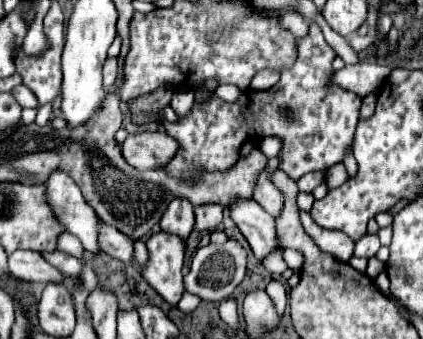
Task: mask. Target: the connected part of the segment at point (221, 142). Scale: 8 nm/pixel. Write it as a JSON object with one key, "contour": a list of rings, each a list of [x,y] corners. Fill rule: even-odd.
{"contour":[[[311,22],[309,34],[305,38],[295,38],[295,42],[295,64],[285,68],[281,72],[281,80],[269,90],[249,88],[241,92],[235,102],[225,102],[215,94],[211,100],[195,100],[191,112],[179,116],[177,122],[161,120],[159,112],[131,114],[133,124],[163,124],[165,132],[177,140],[179,152],[163,168],[169,176],[193,184],[207,172],[227,172],[239,162],[237,150],[241,144],[247,140],[261,140],[263,136],[277,136],[283,142],[278,169],[293,180],[299,180],[303,174],[313,170],[325,172],[333,164],[343,162],[345,150],[349,148],[349,136],[355,134],[355,126],[359,122],[362,98],[331,82],[333,48],[325,42],[315,22]]]}

